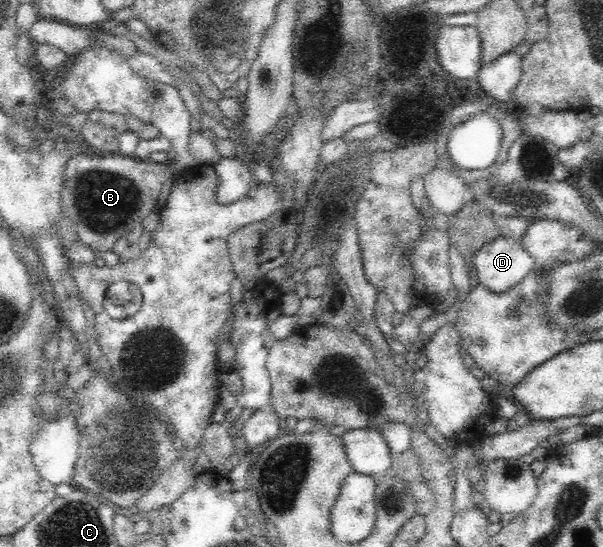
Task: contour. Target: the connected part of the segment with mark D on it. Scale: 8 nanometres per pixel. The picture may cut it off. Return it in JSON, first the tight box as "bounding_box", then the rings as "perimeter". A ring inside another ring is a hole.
{"bounding_box":[472,236,544,292],"perimeter":[[[496,236],[480,247],[472,258],[472,266],[476,269],[475,283],[482,284],[491,292],[507,292],[514,288],[525,276],[536,269],[544,270],[543,266],[535,262],[530,253],[522,246],[519,238],[504,238]]]}

